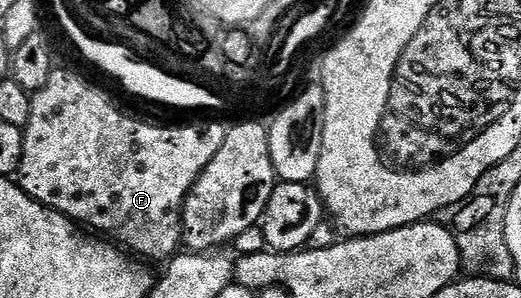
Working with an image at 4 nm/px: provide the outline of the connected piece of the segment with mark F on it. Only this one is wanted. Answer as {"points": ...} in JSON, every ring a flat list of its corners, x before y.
{"points":[[57,67,50,74,46,86,42,86,42,90,32,93,30,122,22,131,24,145,22,146,22,162,18,173,18,183,23,192,30,198,37,200,39,204,53,208,55,212,62,213,77,225,123,246,129,253,143,258,145,261,161,260,161,262,167,262,177,255,182,248,186,198,192,187,198,182,200,175,206,170,206,166,210,166,210,162,214,162,214,154,218,154,218,150,222,150,222,142,226,142,228,128,220,124,176,124,173,128,163,128,160,124,147,124,144,120,135,120,134,117,127,116,122,109,115,108,111,98,98,85,91,84,86,77,79,76,76,72,67,72,66,69]]}

